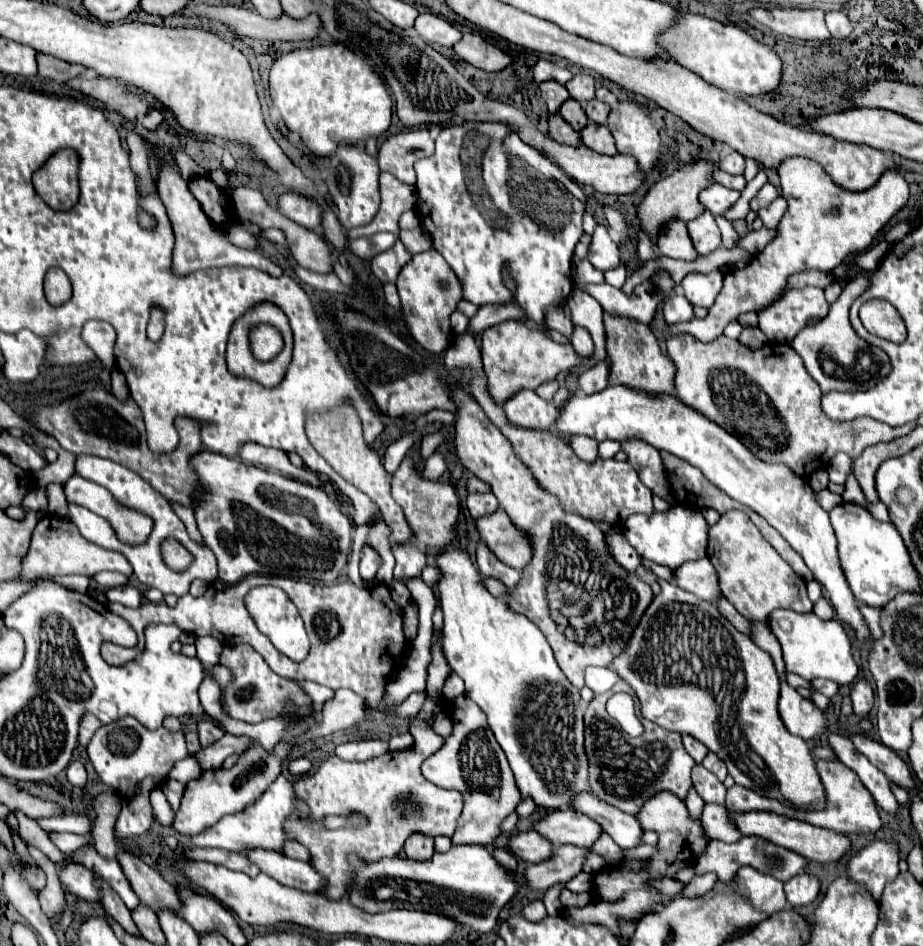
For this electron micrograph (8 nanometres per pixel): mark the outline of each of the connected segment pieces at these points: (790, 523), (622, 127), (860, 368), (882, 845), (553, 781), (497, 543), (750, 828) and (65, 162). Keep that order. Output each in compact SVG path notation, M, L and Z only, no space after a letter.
M621 385L607 387L605 391L593 395L579 393L567 399L567 403L559 411L555 427L563 435L587 435L597 443L607 439L627 441L631 437L639 437L657 449L669 451L699 467L713 485L765 517L769 525L775 527L785 537L785 541L803 557L805 565L823 585L837 617L853 627L859 641L871 639L865 617L861 615L859 605L853 599L853 591L849 589L849 583L845 579L845 573L841 571L837 539L829 523L829 515L815 501L815 493L809 483L801 477L795 477L785 465L763 463L745 445L741 445L735 435L729 435L725 429L721 429L701 413L683 405L675 395L649 397Z
M623 101L613 107L607 127L615 137L617 151L635 157L643 173L653 171L661 163L661 137L637 103Z
M867 273L853 277L845 285L841 297L831 305L829 315L821 323L799 331L795 335L795 339L791 341L793 349L805 361L807 373L819 383L823 393L829 393L829 391L867 391L869 387L875 387L891 371L887 355L879 347L873 347L873 345L865 343L863 339L859 339L849 323L849 307L851 307L853 299L865 291L867 285L869 285Z
M873 841L847 863L847 877L863 885L875 901L879 901L887 883L899 875L897 845L887 841Z
M447 547L443 549L439 555L437 555L437 569L441 571L441 577L437 581L437 593L439 593L439 605L443 609L443 615L445 615L445 627L443 627L443 655L449 663L449 667L465 681L465 695L471 697L485 713L487 713L487 721L489 721L489 727L497 739L497 743L503 747L507 759L509 759L509 765L515 773L515 779L517 779L517 787L521 791L523 797L533 797L537 805L545 807L545 809L569 809L571 807L571 797L583 789L587 789L587 757L585 757L585 749L583 749L583 705L581 705L581 697L579 693L575 691L575 687L569 683L569 679L563 675L563 671L559 669L555 657L553 657L553 651L545 639L545 635L539 631L539 627L531 621L531 619L525 619L525 615L513 611L505 599L499 599L499 597L493 597L485 583L483 583L483 577L479 573L479 569L473 565L471 557L469 557L469 551L465 547Z
M503 509L477 519L477 531L481 541L505 565L517 571L523 571L523 567L529 565L529 559L533 555L531 539L519 527L515 527Z
M751 811L751 813L733 813L735 825L739 827L739 831L743 835L759 835L763 839L769 839L781 847L787 847L803 857L807 857L809 861L819 861L819 863L831 863L837 861L841 857L845 857L851 851L851 839L845 833L837 833L837 831L825 831L821 827L813 827L807 821L799 821L799 819L791 819L791 817L783 817L777 813L769 813L769 811Z
M73 149L55 151L33 173L33 187L53 209L71 209L79 199L79 157Z

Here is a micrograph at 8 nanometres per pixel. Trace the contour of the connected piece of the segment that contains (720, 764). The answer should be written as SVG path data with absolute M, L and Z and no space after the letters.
M707 753L707 757L703 759L703 765L705 765L705 769L709 769L711 773L715 773L721 781L727 777L727 767L725 767L725 761L723 759L719 759L715 753Z

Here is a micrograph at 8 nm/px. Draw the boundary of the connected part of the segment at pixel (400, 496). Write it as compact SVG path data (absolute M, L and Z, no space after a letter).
M409 457L403 459L401 467L393 475L391 485L393 499L401 505L405 519L409 519L409 527L413 527L413 539L421 547L437 547L443 549L453 541L453 527L459 515L459 497L449 483L441 481L425 481L413 469L413 461Z

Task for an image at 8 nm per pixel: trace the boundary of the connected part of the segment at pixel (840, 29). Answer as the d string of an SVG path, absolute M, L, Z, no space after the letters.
M841 11L825 13L825 21L827 21L827 27L829 27L829 31L831 31L831 35L835 39L845 39L853 31L853 25L849 23L847 15L841 13Z

